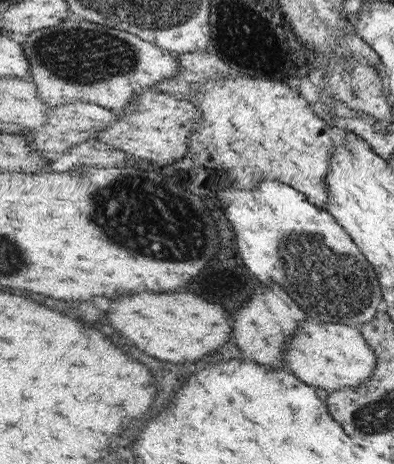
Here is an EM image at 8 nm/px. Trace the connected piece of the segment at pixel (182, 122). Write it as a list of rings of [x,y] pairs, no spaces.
[[[146,90],[138,99],[134,99],[130,107],[133,107],[134,110],[130,111],[128,115],[126,115],[126,112],[121,112],[121,110],[115,110],[117,113],[121,113],[122,117],[100,131],[97,138],[100,142],[110,144],[118,151],[123,150],[124,153],[132,156],[132,160],[133,158],[148,159],[153,166],[158,166],[158,164],[166,166],[166,164],[170,164],[170,162],[174,162],[174,160],[178,160],[178,158],[182,158],[189,153],[187,148],[188,137],[190,137],[190,133],[194,133],[196,121],[202,119],[202,110],[196,108],[190,99],[162,93],[158,90]]]

